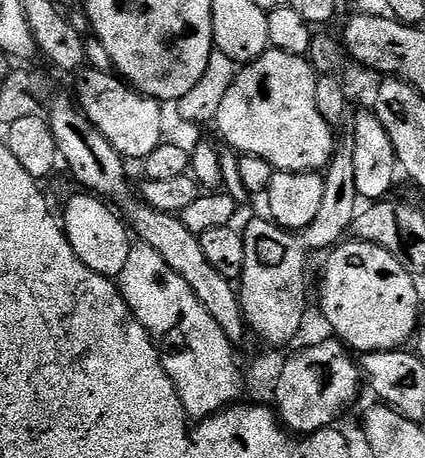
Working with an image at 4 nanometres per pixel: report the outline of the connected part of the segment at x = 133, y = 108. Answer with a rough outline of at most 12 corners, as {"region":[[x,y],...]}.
{"region":[[80,70],[79,108],[126,159],[163,143],[162,102]]}

